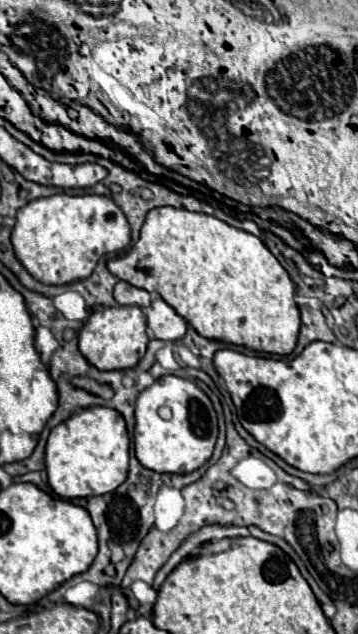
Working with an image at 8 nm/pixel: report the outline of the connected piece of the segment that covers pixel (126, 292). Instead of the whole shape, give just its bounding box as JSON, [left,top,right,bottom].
[114,281,152,307]

